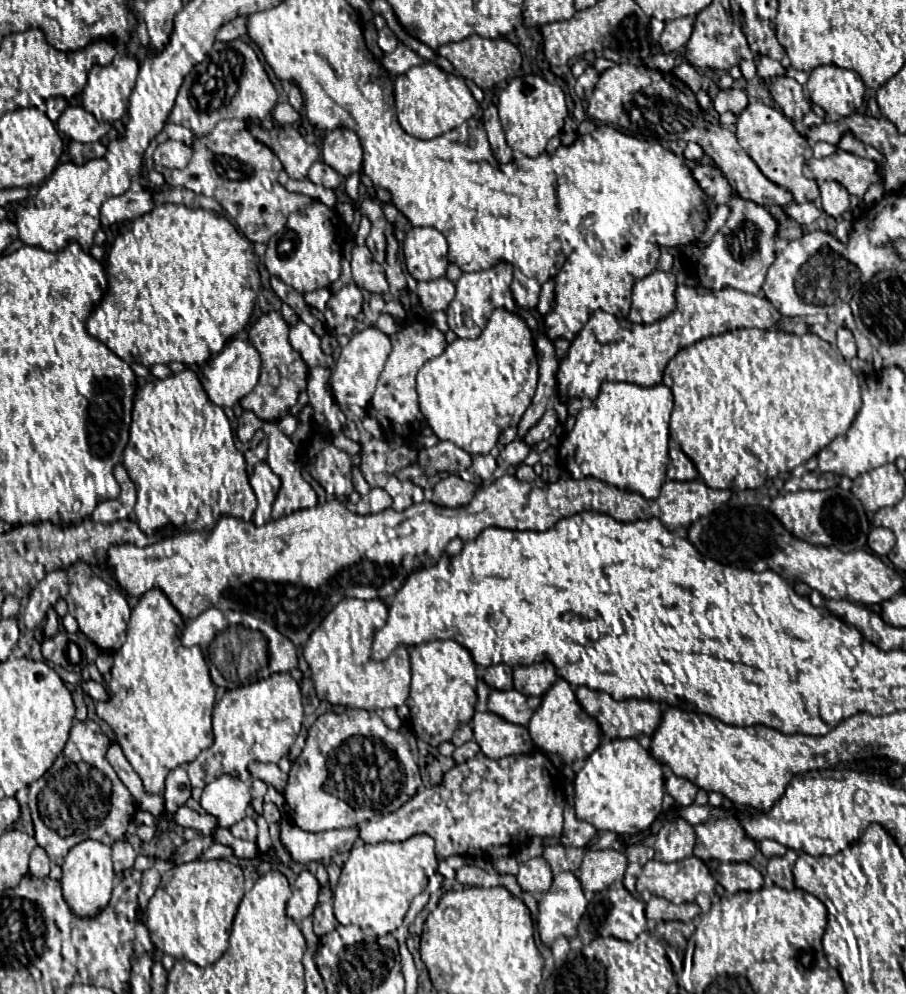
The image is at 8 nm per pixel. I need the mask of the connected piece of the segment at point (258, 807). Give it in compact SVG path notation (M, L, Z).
M254 780L252 782L252 810L254 812L262 812L262 802L264 802L264 794L266 794L266 782L262 780Z

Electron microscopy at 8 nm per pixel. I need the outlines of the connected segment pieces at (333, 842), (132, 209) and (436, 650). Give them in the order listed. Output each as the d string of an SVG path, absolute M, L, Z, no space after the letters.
M282 822L282 844L300 864L306 862L330 862L336 854L346 854L358 836L358 826L346 830L326 830L326 832L306 832L292 822Z
M126 190L120 196L112 196L102 204L100 219L103 226L140 218L154 208L154 198L146 190Z
M434 640L418 644L410 650L412 658L412 686L408 708L412 714L414 734L430 746L448 742L456 728L468 724L476 706L476 664L470 652L454 640Z

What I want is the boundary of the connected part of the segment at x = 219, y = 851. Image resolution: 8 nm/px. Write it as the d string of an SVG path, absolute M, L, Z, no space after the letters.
M212 842L202 854L200 854L200 860L220 860L220 858L226 858L230 856L232 850L228 846L222 846L218 842Z

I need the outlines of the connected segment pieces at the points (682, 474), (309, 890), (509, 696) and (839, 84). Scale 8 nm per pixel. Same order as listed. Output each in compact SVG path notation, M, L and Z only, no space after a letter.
M678 448L670 450L670 468L668 468L668 478L670 480L694 480L698 478L696 466L692 464L692 460Z
M302 870L294 882L292 898L286 904L288 916L294 918L296 922L302 922L306 916L310 916L318 902L318 892L320 892L320 884L316 876L310 870Z
M492 690L486 706L488 712L506 718L512 724L526 726L534 710L540 706L540 698L524 696L518 690Z
M832 64L814 68L806 88L812 104L830 116L850 116L858 112L864 102L864 82L858 72Z

